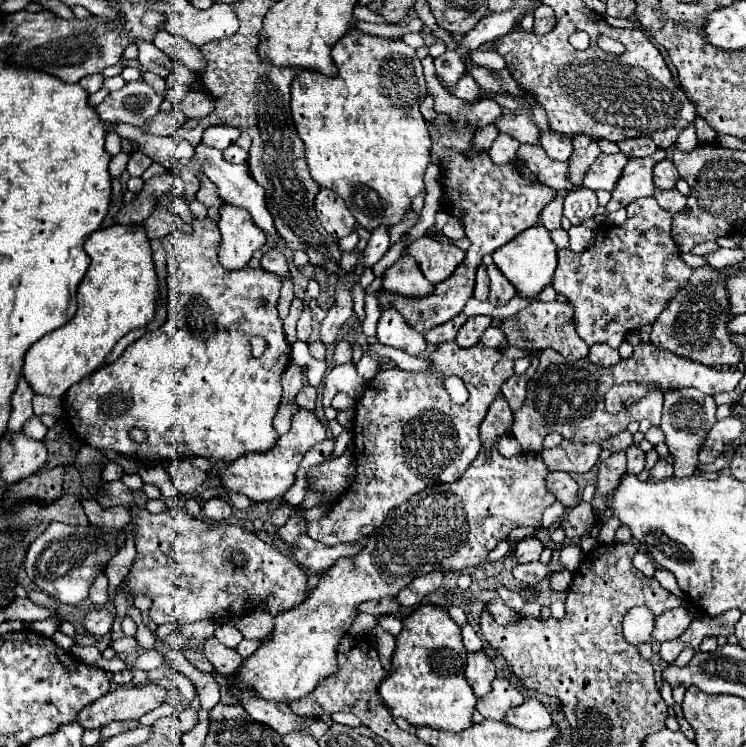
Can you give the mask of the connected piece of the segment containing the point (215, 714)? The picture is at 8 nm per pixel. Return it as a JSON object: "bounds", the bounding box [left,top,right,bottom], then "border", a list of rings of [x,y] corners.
{"bounds":[210,703,246,721],"border":[[[218,703],[212,711],[210,711],[210,719],[212,721],[224,721],[224,719],[234,719],[234,717],[242,717],[246,711],[242,709],[242,705],[224,705]]]}

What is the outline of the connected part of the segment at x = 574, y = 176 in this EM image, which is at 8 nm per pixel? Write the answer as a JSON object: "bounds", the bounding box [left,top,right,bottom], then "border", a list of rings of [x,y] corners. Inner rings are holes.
{"bounds":[568,137,602,187],"border":[[[572,137],[574,141],[574,153],[570,155],[568,169],[570,169],[570,183],[574,187],[582,185],[582,177],[586,169],[594,163],[594,159],[602,153],[598,143],[590,137]]]}

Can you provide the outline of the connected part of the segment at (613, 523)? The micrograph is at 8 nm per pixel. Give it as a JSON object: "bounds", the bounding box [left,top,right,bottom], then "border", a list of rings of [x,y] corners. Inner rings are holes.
{"bounds":[598,517,620,543],"border":[[[610,517],[606,523],[602,523],[600,525],[600,529],[598,529],[598,541],[600,543],[608,543],[608,541],[612,541],[612,537],[614,537],[614,533],[616,533],[616,529],[620,527],[620,521],[616,519],[616,517]]]}

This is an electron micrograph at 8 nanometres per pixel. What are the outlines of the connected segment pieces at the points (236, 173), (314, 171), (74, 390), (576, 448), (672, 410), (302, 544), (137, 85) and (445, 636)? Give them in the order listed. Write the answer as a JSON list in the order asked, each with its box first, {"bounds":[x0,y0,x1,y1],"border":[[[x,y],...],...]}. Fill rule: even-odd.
[{"bounds":[196,143,276,235],"border":[[[198,143],[196,145],[196,159],[200,161],[202,165],[202,171],[210,177],[210,181],[218,187],[218,195],[222,197],[224,203],[232,203],[232,205],[240,205],[244,209],[250,211],[254,223],[268,235],[274,235],[276,229],[274,229],[274,221],[266,209],[266,201],[264,201],[264,189],[254,181],[254,177],[250,177],[250,169],[248,165],[232,165],[228,163],[224,157],[222,157],[222,151],[214,149],[214,147],[208,147],[208,145],[202,145]]]},{"bounds":[290,23,430,231],"border":[[[352,23],[350,31],[334,45],[331,50],[331,56],[338,69],[336,77],[326,77],[322,73],[300,69],[298,75],[296,75],[296,79],[292,81],[290,109],[292,109],[292,119],[294,119],[294,125],[296,125],[296,131],[298,131],[300,139],[306,145],[306,163],[310,167],[310,175],[312,175],[312,179],[320,187],[328,187],[334,193],[338,193],[346,201],[346,205],[352,211],[356,223],[362,225],[364,229],[372,231],[372,229],[376,229],[380,225],[390,225],[392,227],[392,225],[396,225],[396,223],[402,221],[406,209],[410,207],[412,197],[416,197],[424,189],[424,173],[426,173],[426,167],[430,163],[430,133],[426,133],[426,121],[422,119],[422,115],[418,111],[420,105],[422,105],[422,101],[424,101],[424,97],[428,95],[420,57],[416,55],[416,51],[412,47],[408,47],[402,41],[390,41],[390,39],[384,39],[384,37],[362,33],[356,27],[356,23]]]},{"bounds":[64,217,292,461],"border":[[[210,217],[206,219],[194,219],[192,221],[192,231],[190,233],[184,233],[184,231],[174,231],[174,235],[166,235],[162,239],[162,245],[168,253],[168,307],[172,307],[172,313],[168,317],[168,321],[156,329],[156,331],[150,331],[146,335],[142,335],[138,341],[134,341],[132,345],[128,345],[124,349],[124,353],[110,365],[102,367],[100,371],[96,371],[90,379],[84,379],[80,381],[78,385],[70,387],[64,395],[64,417],[68,419],[70,427],[74,427],[74,433],[82,439],[82,443],[90,445],[90,447],[96,447],[96,445],[102,445],[104,449],[110,449],[110,451],[116,451],[116,453],[122,453],[122,455],[140,455],[140,457],[150,457],[150,455],[162,455],[162,459],[180,459],[180,457],[206,457],[206,459],[212,459],[212,461],[234,461],[250,451],[254,453],[262,453],[262,451],[268,451],[270,447],[274,447],[276,443],[276,431],[272,427],[272,419],[278,411],[278,405],[280,405],[280,397],[282,397],[282,373],[286,371],[288,363],[292,361],[290,357],[290,343],[286,341],[286,335],[284,335],[284,327],[282,327],[282,319],[278,315],[278,293],[280,293],[280,285],[282,285],[282,279],[280,275],[276,273],[270,273],[270,271],[264,271],[264,269],[236,269],[236,271],[228,271],[228,269],[222,269],[220,261],[218,261],[218,241],[220,241],[220,233],[218,233],[218,225],[216,221],[212,221]],[[260,299],[266,299],[266,307],[260,305]],[[252,337],[262,337],[266,341],[266,351],[264,355],[260,357],[254,357],[252,351],[250,351],[250,339]],[[132,427],[140,427],[148,433],[148,439],[144,443],[134,443],[130,437],[128,437],[128,431]]]},{"bounds":[540,441,600,475],"border":[[[562,441],[554,449],[542,449],[540,455],[548,471],[566,471],[570,475],[582,475],[596,465],[598,453],[600,453],[598,443],[582,445],[582,443]]]},{"bounds":[660,389,716,477],"border":[[[676,389],[668,391],[664,397],[664,411],[660,429],[664,431],[666,445],[670,455],[674,457],[674,475],[690,477],[698,465],[698,451],[704,445],[706,435],[716,425],[716,403],[714,397],[698,391],[698,389]]]},{"bounds":[288,531,362,573],"border":[[[304,531],[302,537],[298,537],[298,545],[290,545],[288,549],[292,553],[292,559],[300,567],[304,567],[308,573],[324,573],[340,557],[356,557],[362,551],[362,543],[346,543],[346,545],[326,547],[322,543],[316,543]]]},{"bounds":[96,79,160,127],"border":[[[138,79],[126,83],[120,91],[110,93],[96,107],[96,113],[106,123],[130,123],[144,127],[144,123],[158,113],[160,103],[160,93],[156,93],[144,79]]]},{"bounds":[380,605,478,731],"border":[[[420,605],[402,623],[404,629],[396,637],[392,669],[380,685],[382,701],[394,717],[404,717],[416,727],[428,725],[446,731],[468,729],[478,699],[464,677],[466,649],[458,623],[438,605]]]}]

